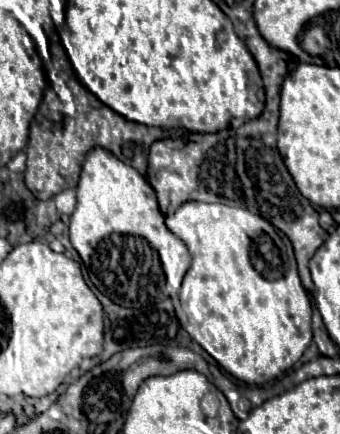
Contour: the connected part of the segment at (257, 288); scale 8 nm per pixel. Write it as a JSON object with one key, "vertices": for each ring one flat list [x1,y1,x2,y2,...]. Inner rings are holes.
{"vertices":[[186,202,166,218,166,226,184,240,192,254,192,266,180,288,180,304,185,315,185,319,178,319,180,326,226,372,247,386,261,387,291,369,312,342,312,308,308,294,300,284,290,240,264,218,248,212,246,208,226,204],[254,252,258,258,264,258,262,266,254,264]]}

